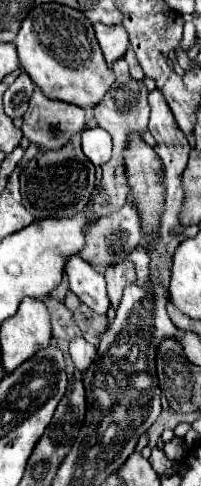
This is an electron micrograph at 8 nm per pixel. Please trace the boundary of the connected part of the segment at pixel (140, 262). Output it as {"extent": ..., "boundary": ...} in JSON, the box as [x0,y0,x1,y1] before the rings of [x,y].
{"extent":[129,247,149,285],"boundary":[[[137,247],[129,259],[135,263],[135,269],[137,269],[137,283],[139,285],[145,285],[145,281],[149,281],[149,255],[145,253],[143,247]]]}

